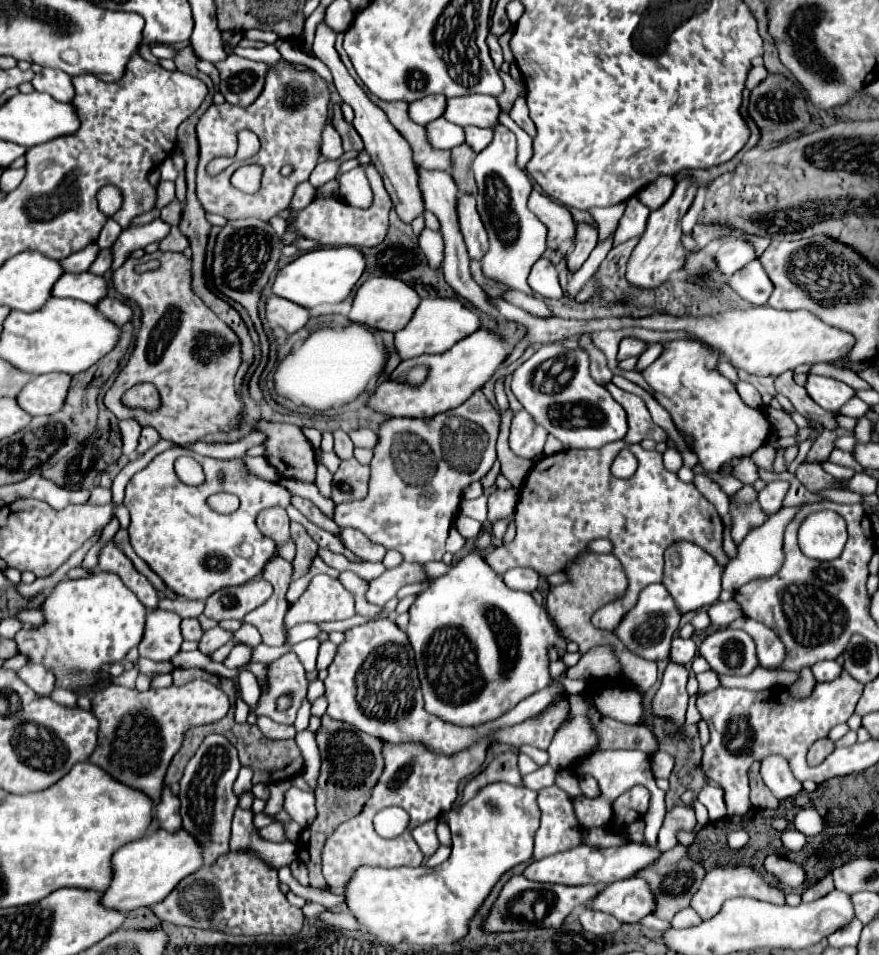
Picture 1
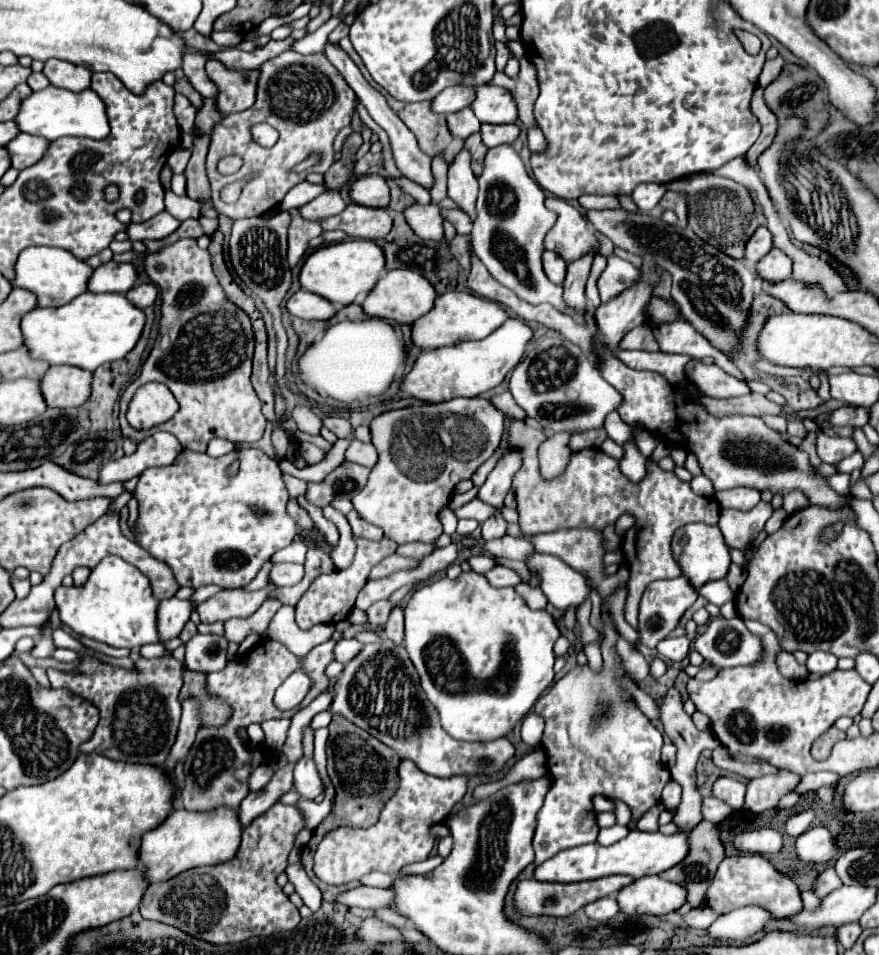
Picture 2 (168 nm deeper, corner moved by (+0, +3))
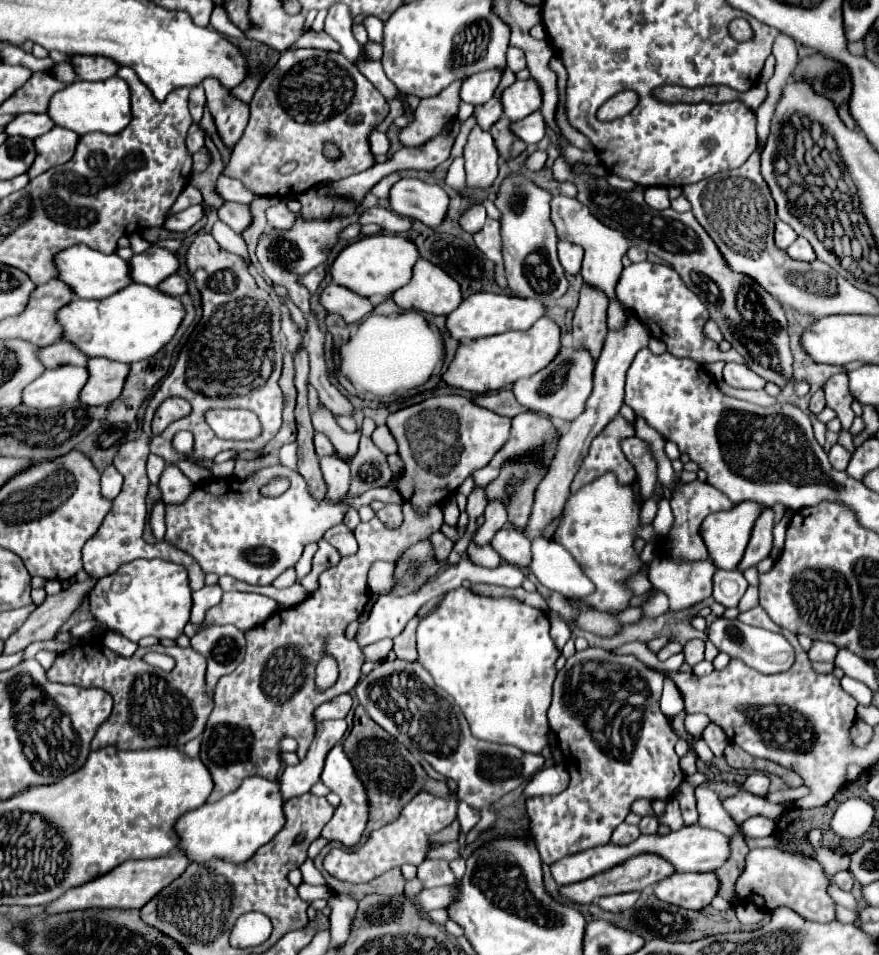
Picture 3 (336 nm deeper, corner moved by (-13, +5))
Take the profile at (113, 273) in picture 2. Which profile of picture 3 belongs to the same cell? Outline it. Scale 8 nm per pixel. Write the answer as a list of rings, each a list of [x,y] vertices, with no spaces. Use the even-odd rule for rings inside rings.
[[[151,246],[143,254],[137,254],[131,258],[131,280],[137,284],[155,288],[161,280],[175,274],[177,268],[179,268],[179,262],[173,252]]]

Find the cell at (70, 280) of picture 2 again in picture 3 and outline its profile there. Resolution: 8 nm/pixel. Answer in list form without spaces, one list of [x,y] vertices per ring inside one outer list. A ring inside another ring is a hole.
[[[75,244],[57,252],[57,256],[53,256],[53,266],[57,270],[57,280],[67,284],[73,294],[83,300],[101,300],[131,284],[129,262],[121,260],[117,254],[101,254],[97,250],[91,250],[85,244]]]

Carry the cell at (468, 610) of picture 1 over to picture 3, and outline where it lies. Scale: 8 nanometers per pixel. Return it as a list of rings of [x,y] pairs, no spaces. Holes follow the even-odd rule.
[[[465,586],[455,588],[441,598],[433,612],[419,616],[417,652],[417,660],[425,666],[425,670],[429,670],[435,684],[453,696],[475,738],[497,744],[511,744],[531,754],[539,754],[543,750],[549,732],[547,708],[551,704],[551,688],[557,676],[555,662],[561,652],[551,640],[549,620],[541,610],[527,606],[511,596],[493,598],[475,594]]]

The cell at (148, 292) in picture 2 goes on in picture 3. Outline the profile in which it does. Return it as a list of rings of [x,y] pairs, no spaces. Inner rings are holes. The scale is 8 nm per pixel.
[[[177,274],[165,278],[157,288],[159,288],[163,294],[171,294],[171,296],[181,296],[181,294],[187,292],[187,284],[185,284],[185,280],[183,280],[181,276],[177,276]]]

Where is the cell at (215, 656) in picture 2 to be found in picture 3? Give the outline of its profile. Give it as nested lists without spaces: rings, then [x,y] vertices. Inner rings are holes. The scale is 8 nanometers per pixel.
[[[207,626],[191,638],[191,648],[205,656],[207,674],[205,674],[205,692],[213,698],[215,684],[221,676],[233,672],[243,660],[245,634],[235,626]]]

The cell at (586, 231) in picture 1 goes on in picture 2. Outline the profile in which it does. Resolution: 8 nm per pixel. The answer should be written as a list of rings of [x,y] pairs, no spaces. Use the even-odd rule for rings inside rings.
[[[580,258],[578,262],[568,264],[568,274],[564,280],[564,302],[576,312],[588,310],[584,286],[590,274],[590,266],[592,266],[592,258]]]

